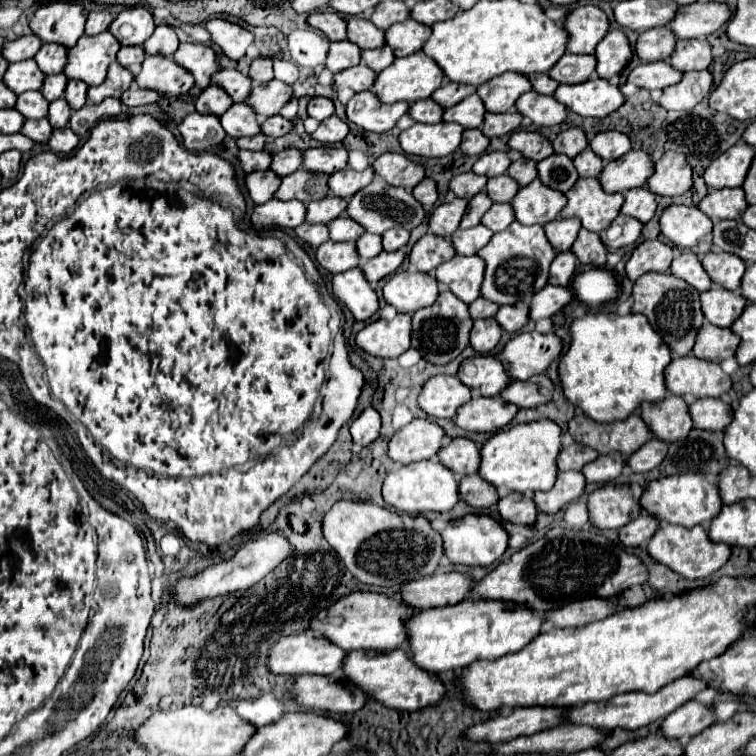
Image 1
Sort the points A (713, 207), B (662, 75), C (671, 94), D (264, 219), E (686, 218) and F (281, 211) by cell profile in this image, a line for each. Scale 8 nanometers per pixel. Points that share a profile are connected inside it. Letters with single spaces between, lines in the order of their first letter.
A
B
C
D F
E

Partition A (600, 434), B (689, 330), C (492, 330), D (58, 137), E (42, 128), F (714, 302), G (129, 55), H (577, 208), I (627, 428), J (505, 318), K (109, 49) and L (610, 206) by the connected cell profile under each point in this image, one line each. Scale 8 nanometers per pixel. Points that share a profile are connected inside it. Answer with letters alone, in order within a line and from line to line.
A I
B
C
D
E
F
G
H L
J
K

